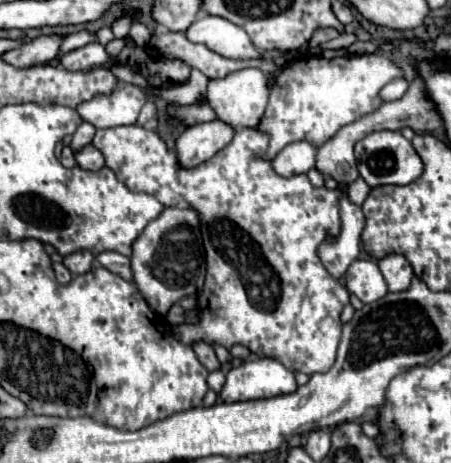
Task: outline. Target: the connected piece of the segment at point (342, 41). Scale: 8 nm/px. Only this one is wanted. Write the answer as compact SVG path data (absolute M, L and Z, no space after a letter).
M343 33L339 35L337 38L322 44L319 46L322 50L330 49L330 50L339 50L341 48L348 48L353 42L357 40L357 36L355 34L347 34Z

